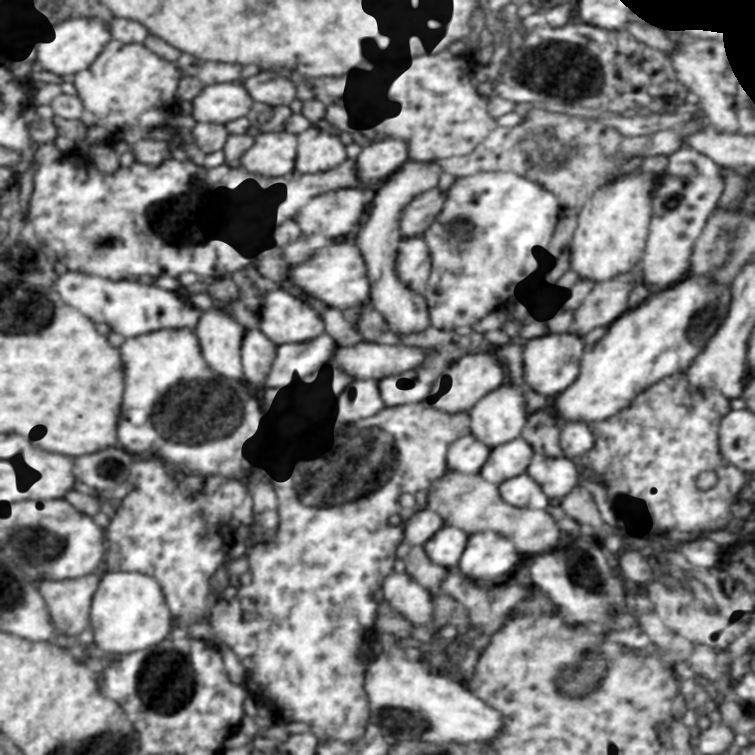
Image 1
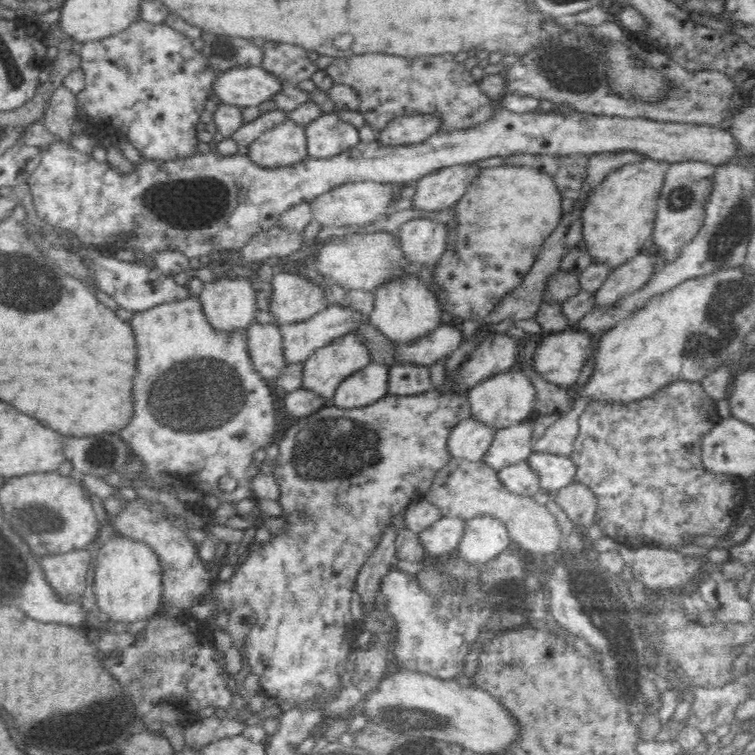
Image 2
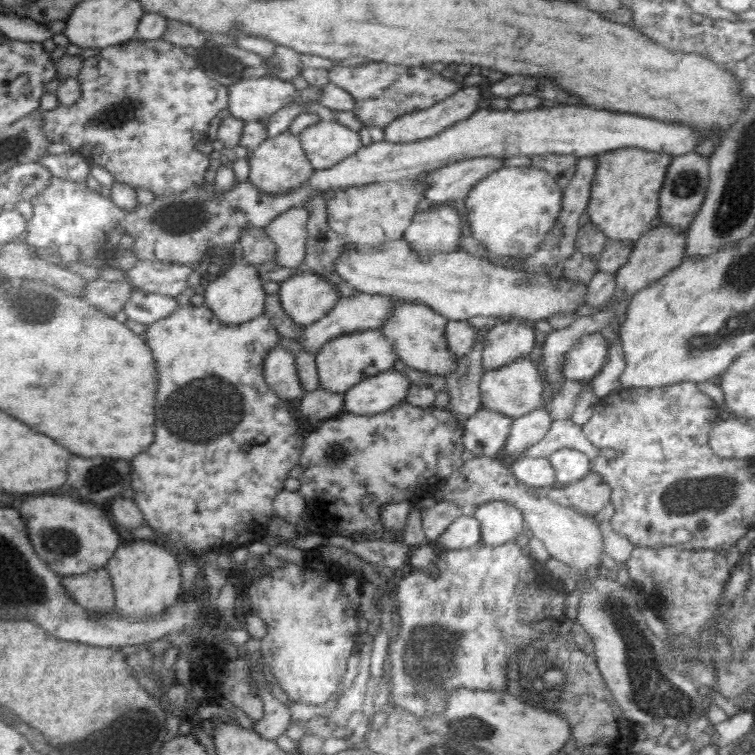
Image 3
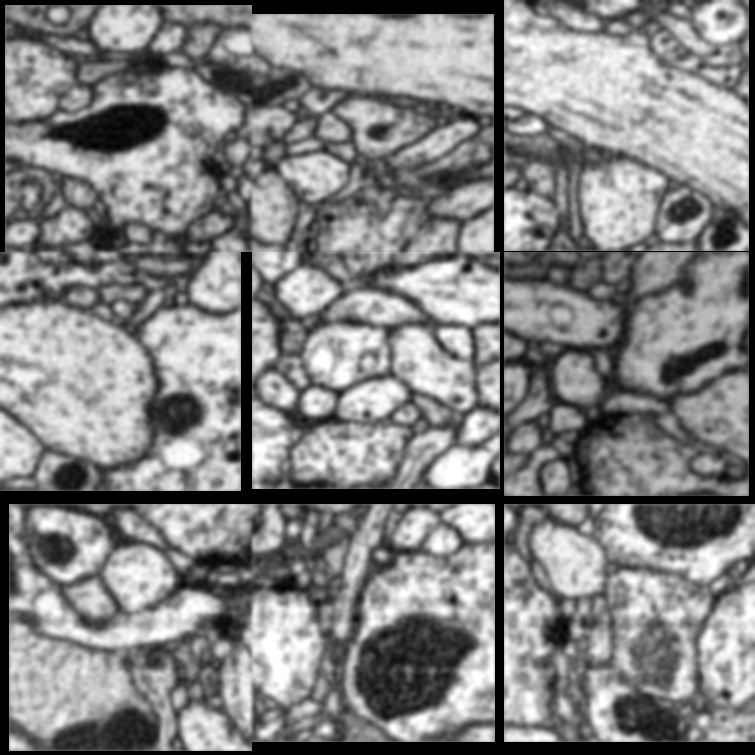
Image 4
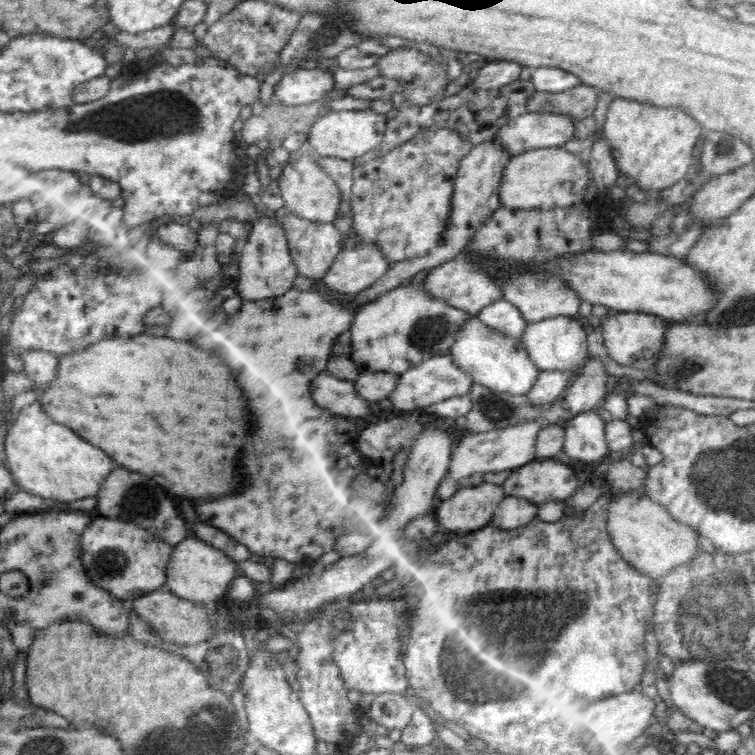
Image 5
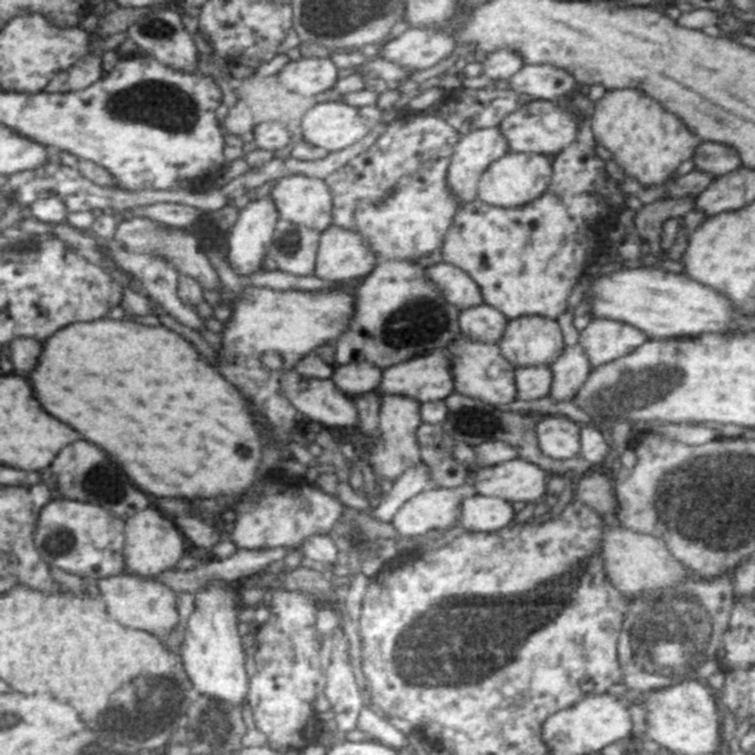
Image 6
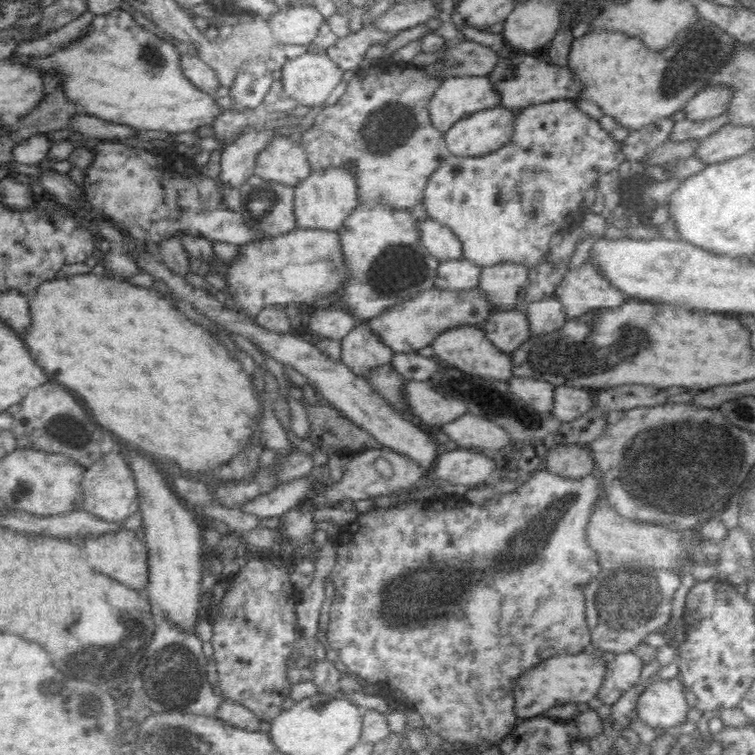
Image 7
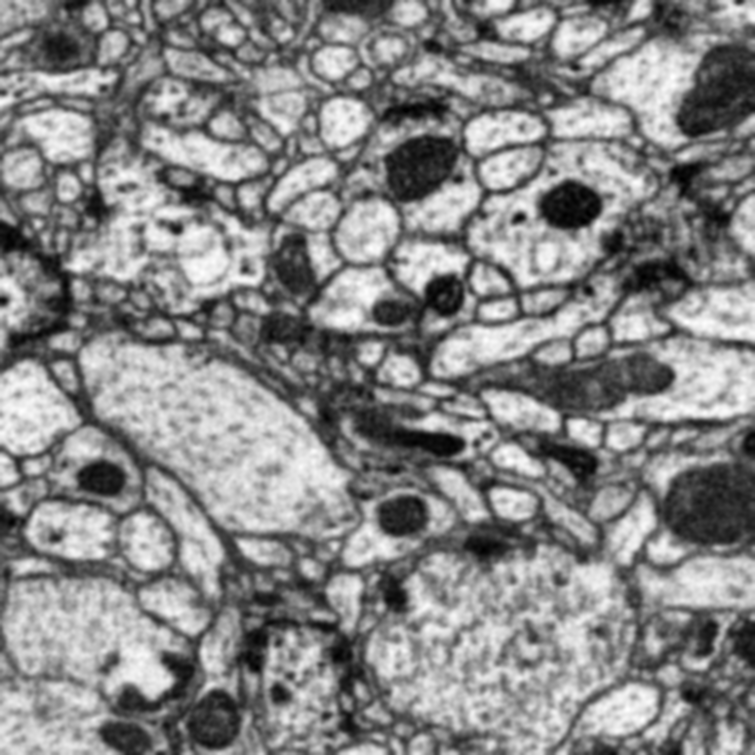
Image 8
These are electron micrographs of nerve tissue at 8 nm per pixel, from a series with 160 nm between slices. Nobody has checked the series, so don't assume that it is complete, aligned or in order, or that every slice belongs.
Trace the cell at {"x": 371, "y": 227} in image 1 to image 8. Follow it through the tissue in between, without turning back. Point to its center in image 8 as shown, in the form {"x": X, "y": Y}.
{"x": 516, "y": 409}

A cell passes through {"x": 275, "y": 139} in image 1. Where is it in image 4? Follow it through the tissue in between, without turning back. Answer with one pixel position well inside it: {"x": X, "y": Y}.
{"x": 268, "y": 211}

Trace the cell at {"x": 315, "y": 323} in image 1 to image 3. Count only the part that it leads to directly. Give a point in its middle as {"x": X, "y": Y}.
{"x": 309, "y": 296}

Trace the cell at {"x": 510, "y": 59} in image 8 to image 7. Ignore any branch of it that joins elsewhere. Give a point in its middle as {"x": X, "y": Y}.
{"x": 401, "y": 17}

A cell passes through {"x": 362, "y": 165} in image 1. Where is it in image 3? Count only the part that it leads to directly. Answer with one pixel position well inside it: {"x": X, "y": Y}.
{"x": 463, "y": 105}

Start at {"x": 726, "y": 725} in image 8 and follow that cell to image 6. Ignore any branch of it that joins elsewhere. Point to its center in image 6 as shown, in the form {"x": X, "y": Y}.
{"x": 684, "y": 718}

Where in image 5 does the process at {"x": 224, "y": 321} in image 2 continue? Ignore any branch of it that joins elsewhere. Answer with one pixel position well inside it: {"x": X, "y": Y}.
{"x": 266, "y": 269}

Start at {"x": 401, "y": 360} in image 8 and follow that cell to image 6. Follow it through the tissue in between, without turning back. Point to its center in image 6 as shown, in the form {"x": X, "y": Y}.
{"x": 398, "y": 450}

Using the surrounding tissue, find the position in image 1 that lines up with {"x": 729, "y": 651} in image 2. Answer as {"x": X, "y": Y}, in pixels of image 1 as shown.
{"x": 744, "y": 644}

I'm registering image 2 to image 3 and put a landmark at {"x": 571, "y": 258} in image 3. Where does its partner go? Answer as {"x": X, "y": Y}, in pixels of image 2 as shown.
{"x": 572, "y": 258}

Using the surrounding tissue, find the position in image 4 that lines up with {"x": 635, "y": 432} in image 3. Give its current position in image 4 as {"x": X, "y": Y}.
{"x": 614, "y": 457}

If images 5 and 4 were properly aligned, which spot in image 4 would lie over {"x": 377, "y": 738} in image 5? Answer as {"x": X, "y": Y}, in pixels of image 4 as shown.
{"x": 288, "y": 736}

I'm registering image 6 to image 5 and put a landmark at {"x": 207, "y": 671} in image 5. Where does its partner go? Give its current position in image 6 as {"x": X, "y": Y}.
{"x": 155, "y": 654}

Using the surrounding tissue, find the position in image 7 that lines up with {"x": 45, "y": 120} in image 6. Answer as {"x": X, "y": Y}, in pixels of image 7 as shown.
{"x": 17, "y": 69}

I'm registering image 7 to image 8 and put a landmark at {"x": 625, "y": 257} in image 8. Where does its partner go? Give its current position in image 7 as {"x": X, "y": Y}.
{"x": 594, "y": 220}

